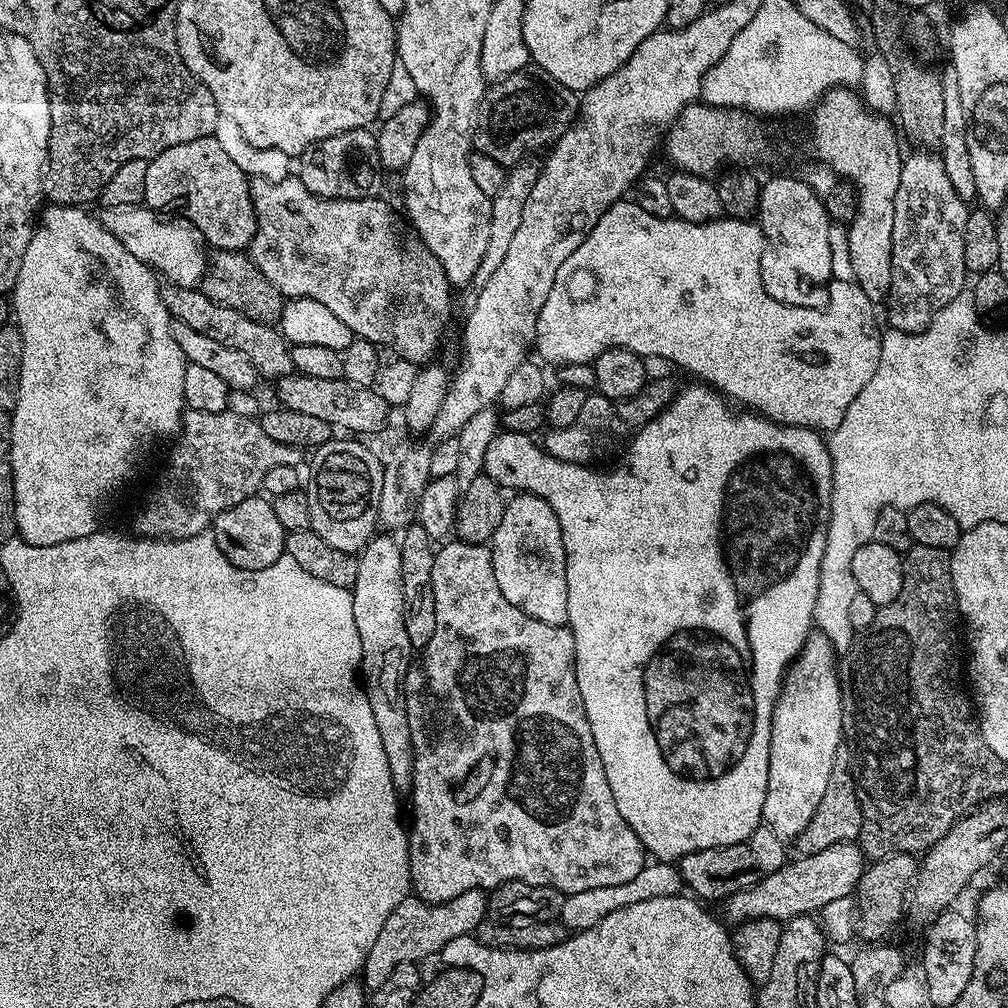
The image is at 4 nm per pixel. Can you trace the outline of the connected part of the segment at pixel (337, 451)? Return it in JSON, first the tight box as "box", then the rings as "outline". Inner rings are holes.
{"box":[306,438,385,553],"outline":[[[333,438],[324,445],[315,449],[312,456],[312,481],[307,481],[306,491],[310,502],[310,527],[312,531],[322,538],[334,550],[359,553],[368,545],[369,540],[378,532],[378,498],[382,494],[385,465],[364,444],[359,444],[359,439]]]}

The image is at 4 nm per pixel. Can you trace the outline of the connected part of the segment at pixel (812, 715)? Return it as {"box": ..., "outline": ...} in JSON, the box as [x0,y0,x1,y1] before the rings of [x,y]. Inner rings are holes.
{"box":[763,630,844,842],"outline":[[[819,630],[813,631],[805,640],[804,645],[800,648],[800,653],[796,655],[795,660],[788,665],[787,672],[784,673],[784,679],[780,685],[780,696],[776,704],[772,707],[772,729],[770,730],[770,766],[768,767],[768,793],[764,803],[763,823],[767,824],[778,838],[785,842],[795,841],[796,835],[802,831],[814,818],[814,810],[818,810],[818,802],[822,802],[822,794],[826,794],[826,782],[830,782],[830,770],[836,761],[836,752],[842,747],[842,733],[844,730],[844,703],[840,701],[840,682],[841,677],[838,675],[838,656],[832,650],[832,643]]]}

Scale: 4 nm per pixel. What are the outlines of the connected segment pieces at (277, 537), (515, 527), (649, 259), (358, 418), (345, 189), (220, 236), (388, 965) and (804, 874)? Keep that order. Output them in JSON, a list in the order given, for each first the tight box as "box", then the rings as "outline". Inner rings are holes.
[{"box":[210,495,286,570],"outline":[[[267,495],[248,496],[238,506],[230,506],[230,510],[222,510],[215,524],[210,529],[218,542],[218,550],[235,568],[246,570],[262,570],[280,556],[285,555],[284,537],[286,535],[282,522],[274,514],[274,506]]]},{"box":[490,492,568,624],"outline":[[[522,492],[512,497],[504,505],[502,522],[494,530],[490,541],[494,576],[498,578],[498,590],[514,606],[522,609],[527,616],[538,622],[558,624],[568,623],[566,606],[566,550],[562,526],[541,496],[532,492]]]},{"box":[535,199,882,434],"outline":[[[631,199],[619,200],[614,206],[610,206],[610,210],[606,210],[606,214],[602,214],[602,218],[598,218],[595,226],[588,231],[586,239],[574,250],[574,254],[570,254],[570,258],[566,258],[562,266],[558,266],[554,286],[550,286],[550,294],[546,294],[546,302],[538,314],[535,351],[540,351],[541,361],[549,360],[550,363],[556,364],[555,366],[592,364],[597,356],[611,348],[625,348],[643,357],[666,358],[677,369],[685,368],[686,371],[693,372],[697,381],[715,388],[729,401],[747,406],[769,420],[788,424],[791,428],[814,428],[821,434],[831,433],[832,429],[838,426],[838,422],[846,418],[846,410],[850,402],[854,402],[858,390],[862,390],[862,386],[870,382],[874,370],[878,370],[878,358],[882,354],[882,332],[881,329],[876,329],[876,312],[872,309],[875,308],[874,301],[866,298],[866,290],[862,290],[862,286],[858,286],[855,280],[832,280],[827,285],[826,303],[823,307],[798,308],[778,302],[770,298],[770,294],[766,294],[762,286],[760,259],[763,249],[764,235],[759,223],[751,219],[717,218],[707,220],[704,224],[691,224],[679,218],[646,214],[646,210],[642,210],[642,206],[638,206]]]},{"box":[275,374,390,433],"outline":[[[299,374],[282,376],[275,381],[279,407],[299,410],[301,414],[311,414],[331,424],[333,429],[345,428],[345,433],[376,432],[388,420],[390,406],[376,393],[375,387],[363,388],[343,378],[338,380],[308,377]]]},{"box":[298,128,380,200],"outline":[[[368,128],[346,130],[307,148],[302,157],[304,169],[298,178],[316,196],[326,200],[367,200],[380,188],[380,159],[376,157],[376,138]]]},{"box":[144,136,256,252],"outline":[[[215,136],[170,146],[170,150],[162,150],[149,160],[144,204],[157,214],[175,214],[189,220],[205,241],[221,252],[247,249],[256,233],[249,177],[222,150]]]},{"box":[362,889,488,990],"outline":[[[481,889],[466,890],[458,898],[450,898],[445,904],[427,904],[424,900],[409,894],[405,900],[398,902],[386,918],[386,926],[378,934],[378,942],[370,946],[370,954],[362,969],[362,983],[365,989],[374,990],[390,978],[390,970],[396,964],[416,964],[435,952],[445,951],[450,938],[471,936],[476,928],[488,916],[488,898]]]},{"box":[723,840,866,926],"outline":[[[851,840],[826,846],[826,850],[818,854],[797,855],[795,859],[789,859],[778,870],[763,873],[754,886],[738,890],[738,894],[723,901],[723,919],[729,925],[739,926],[762,918],[787,922],[796,916],[818,914],[829,902],[852,896],[866,867],[864,851],[859,843]]]}]

